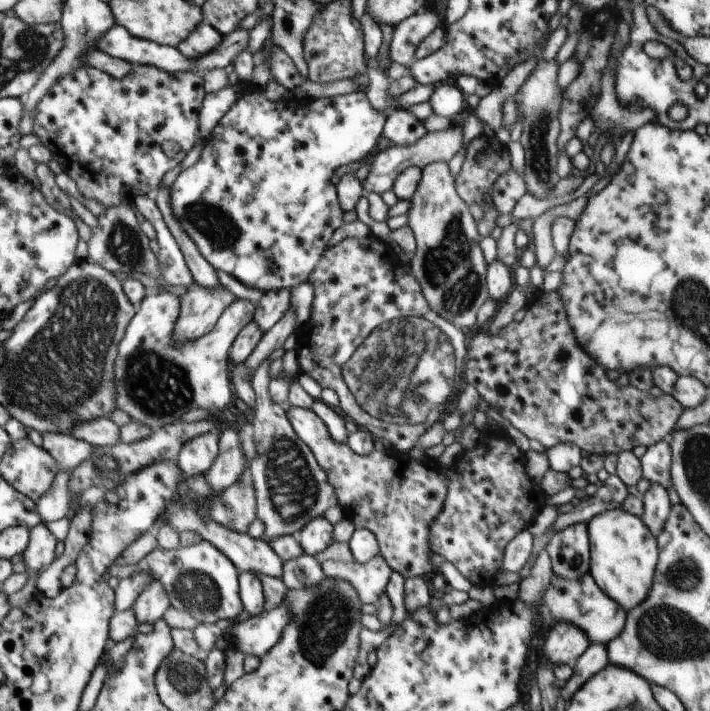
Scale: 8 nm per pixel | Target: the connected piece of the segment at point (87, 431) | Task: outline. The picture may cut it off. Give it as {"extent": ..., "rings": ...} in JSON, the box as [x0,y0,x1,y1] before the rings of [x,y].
{"extent":[69,417,119,447],"rings":[[[98,417],[93,421],[76,423],[69,435],[75,439],[90,443],[95,447],[116,445],[119,442],[119,426],[108,417]]]}

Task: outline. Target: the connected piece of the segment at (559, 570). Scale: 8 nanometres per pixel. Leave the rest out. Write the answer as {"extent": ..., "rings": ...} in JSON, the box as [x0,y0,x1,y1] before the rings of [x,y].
{"extent":[546,523,590,580],"rings":[[[587,523],[571,524],[558,531],[546,550],[556,575],[572,580],[579,579],[588,573],[590,568],[590,537]]]}

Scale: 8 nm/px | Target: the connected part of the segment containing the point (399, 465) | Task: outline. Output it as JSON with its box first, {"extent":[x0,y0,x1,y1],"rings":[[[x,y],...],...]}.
{"extent":[286,405,449,579],"rings":[[[287,405],[286,412],[297,435],[310,447],[320,468],[327,474],[337,504],[342,506],[342,512],[345,513],[345,519],[358,529],[368,529],[374,533],[379,544],[379,552],[390,568],[405,579],[422,577],[434,570],[430,563],[430,556],[434,554],[430,544],[431,524],[442,512],[449,489],[448,475],[438,460],[431,458],[409,460],[406,455],[396,453],[392,449],[383,451],[374,449],[370,454],[360,456],[347,443],[336,442],[330,436],[322,419],[312,409]]]}

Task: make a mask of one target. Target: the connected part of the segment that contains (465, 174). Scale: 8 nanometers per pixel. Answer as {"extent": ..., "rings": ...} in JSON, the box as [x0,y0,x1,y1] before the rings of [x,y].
{"extent":[455,134,510,243],"rings":[[[495,134],[479,135],[465,145],[464,162],[460,172],[456,176],[455,182],[457,184],[458,194],[462,197],[462,200],[465,200],[467,205],[478,204],[484,211],[484,216],[482,216],[481,221],[477,223],[477,229],[486,243],[489,242],[490,233],[494,230],[496,218],[498,218],[500,213],[494,205],[484,201],[484,196],[486,196],[488,190],[490,190],[491,186],[496,182],[496,179],[510,168],[508,147],[500,143]]]}

